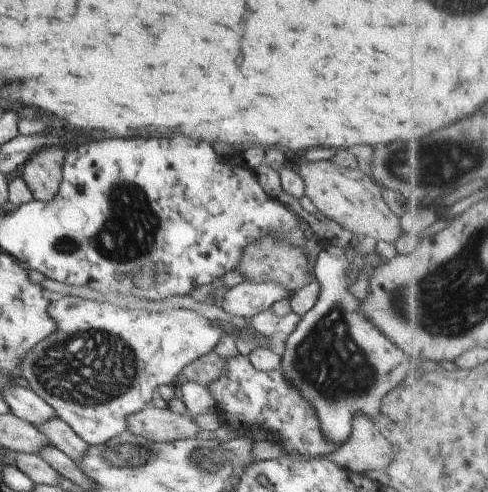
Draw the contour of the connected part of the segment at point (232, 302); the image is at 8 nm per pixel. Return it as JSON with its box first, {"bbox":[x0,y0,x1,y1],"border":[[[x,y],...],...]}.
{"bbox":[219,282,287,319],"border":[[[242,282],[229,289],[219,303],[224,312],[250,319],[258,312],[269,310],[275,302],[287,298],[287,291],[277,282]]]}

